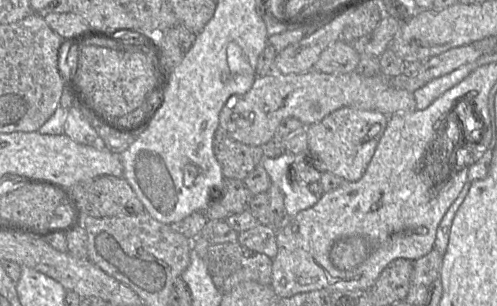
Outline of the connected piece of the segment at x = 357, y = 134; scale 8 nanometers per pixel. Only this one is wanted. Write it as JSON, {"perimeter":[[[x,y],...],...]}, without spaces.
{"perimeter":[[[342,107],[330,113],[321,121],[305,126],[307,128],[308,150],[314,160],[319,162],[322,171],[328,171],[347,182],[358,181],[365,173],[387,124],[388,116],[379,111]]]}

